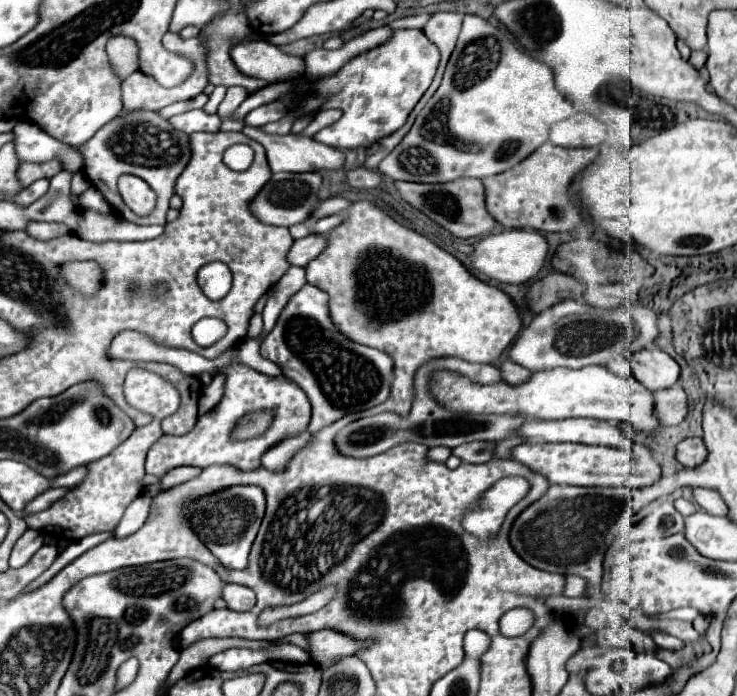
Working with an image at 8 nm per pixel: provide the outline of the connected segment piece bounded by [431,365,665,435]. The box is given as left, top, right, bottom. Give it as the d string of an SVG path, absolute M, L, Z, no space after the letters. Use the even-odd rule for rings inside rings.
M589 365L583 369L551 369L533 373L523 385L493 383L479 385L463 375L451 371L437 371L431 379L431 391L443 407L465 413L521 413L527 419L565 419L565 417L593 417L603 421L625 421L635 431L655 433L665 425L659 423L653 405L653 393L639 385L635 377L621 377L605 367Z

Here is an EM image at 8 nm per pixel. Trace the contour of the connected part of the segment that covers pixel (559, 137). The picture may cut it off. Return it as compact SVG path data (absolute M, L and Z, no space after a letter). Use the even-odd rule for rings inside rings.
M573 113L569 119L563 119L551 127L549 141L559 147L599 147L607 139L607 125L595 119L589 113Z

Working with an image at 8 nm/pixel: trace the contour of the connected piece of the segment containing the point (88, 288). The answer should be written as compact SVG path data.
M65 263L63 265L63 277L77 291L91 295L93 289L99 289L103 273L101 273L97 263Z

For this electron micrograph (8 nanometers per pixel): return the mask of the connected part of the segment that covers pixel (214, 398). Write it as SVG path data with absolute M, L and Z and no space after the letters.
M215 375L213 381L203 389L201 399L199 399L199 413L207 413L209 409L215 407L215 403L221 401L223 395L223 385L225 385L225 375Z

